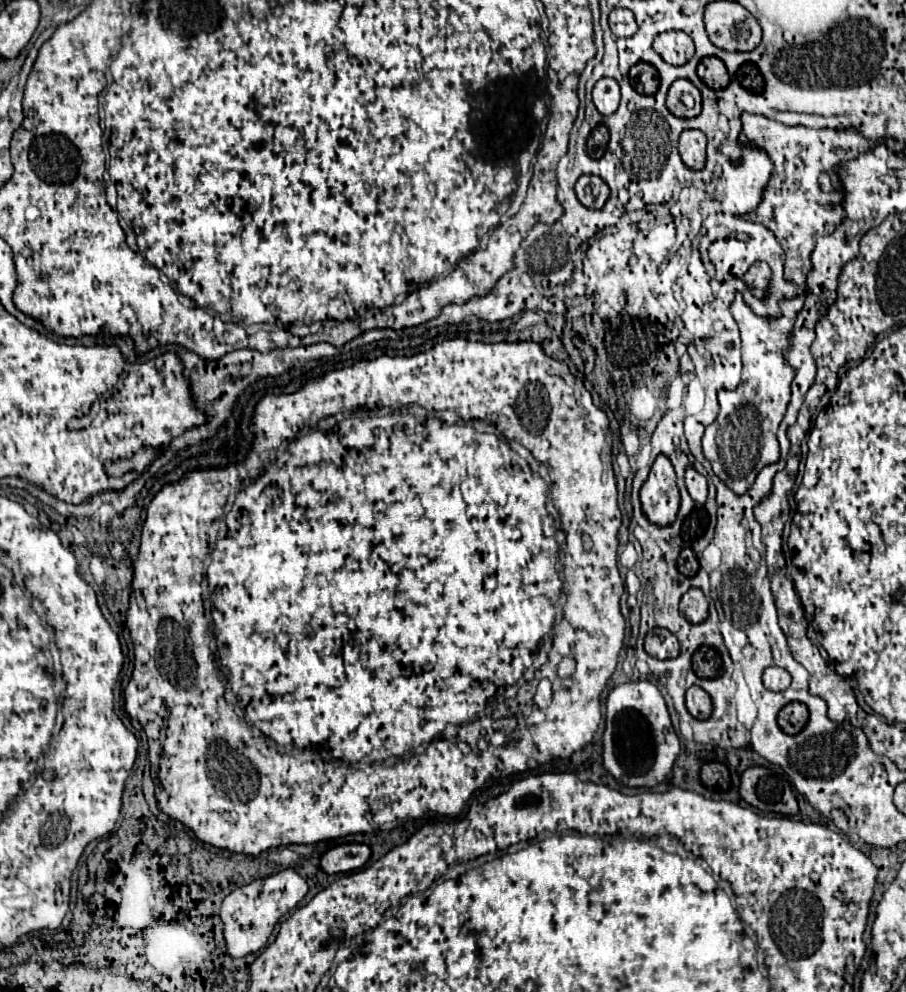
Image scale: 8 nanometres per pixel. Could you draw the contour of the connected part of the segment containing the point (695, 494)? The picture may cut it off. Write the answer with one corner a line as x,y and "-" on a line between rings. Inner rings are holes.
690,468
686,472
686,488
688,488
688,492
690,492
690,496
692,496
694,502
698,502
698,504
706,502
706,496
708,496
706,478
700,472
696,472
694,468

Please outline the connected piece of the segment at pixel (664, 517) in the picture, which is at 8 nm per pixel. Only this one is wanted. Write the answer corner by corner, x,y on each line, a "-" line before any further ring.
664,454
654,460
648,480
640,490
640,500
644,514
652,524
668,526
676,518
680,508
680,492
676,486
674,466

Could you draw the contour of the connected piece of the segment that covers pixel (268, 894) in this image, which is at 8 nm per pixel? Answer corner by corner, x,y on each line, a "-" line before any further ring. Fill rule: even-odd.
284,868
272,876
254,880
230,892
220,906
220,918
224,922
224,938
228,944
228,954
232,958
242,958
264,948
276,922
284,914
292,912
298,906
298,902
306,896
306,892
308,884
294,868

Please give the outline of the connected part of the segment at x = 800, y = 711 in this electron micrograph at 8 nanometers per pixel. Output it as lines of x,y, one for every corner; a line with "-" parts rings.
790,702
778,712
778,726
786,734
798,734
808,722
808,708
802,702

